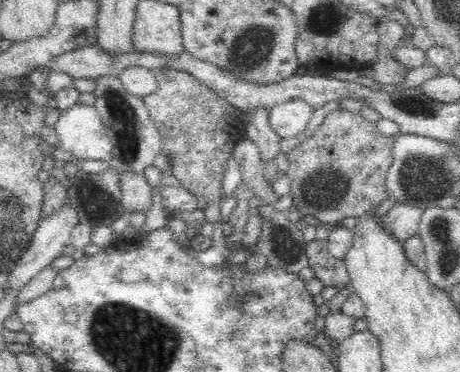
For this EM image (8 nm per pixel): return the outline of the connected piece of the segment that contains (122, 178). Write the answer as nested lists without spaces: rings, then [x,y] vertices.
[[[121,173],[119,175],[119,187],[121,188],[122,207],[126,213],[145,212],[152,207],[153,189],[145,179],[145,174]]]

